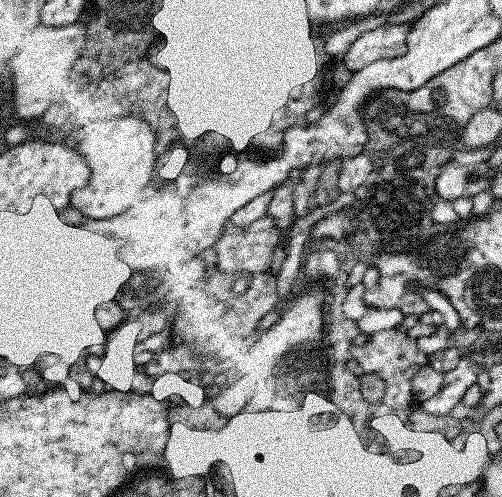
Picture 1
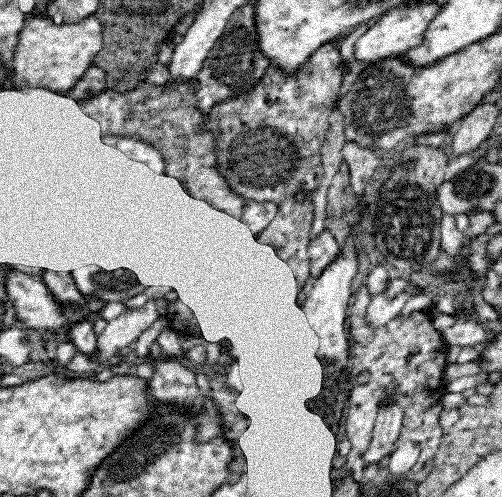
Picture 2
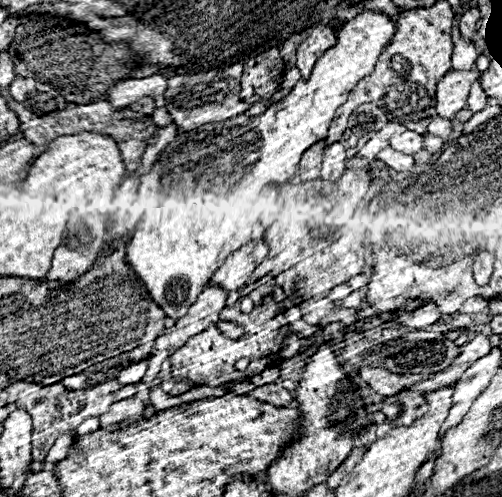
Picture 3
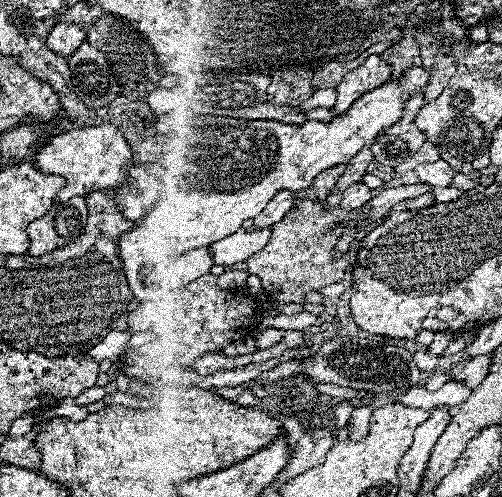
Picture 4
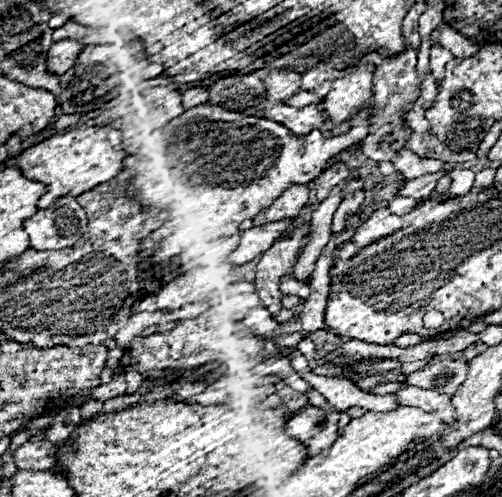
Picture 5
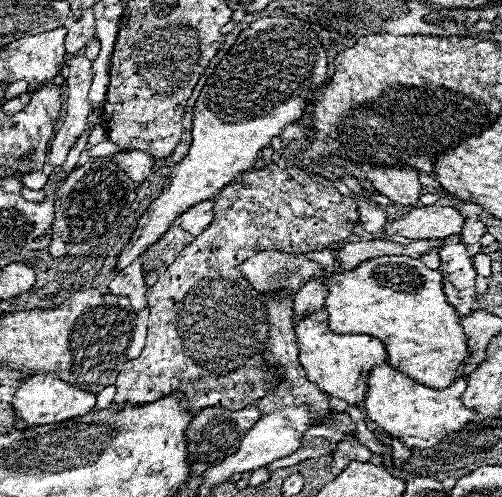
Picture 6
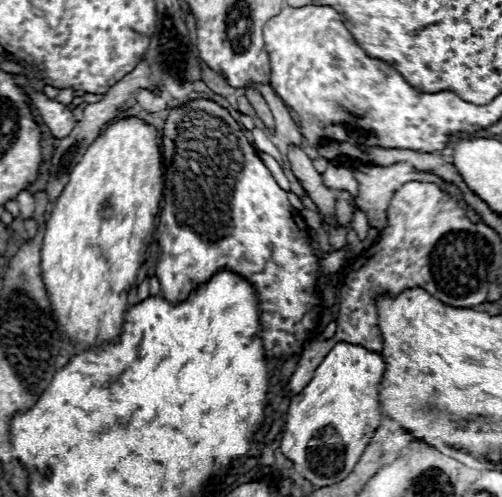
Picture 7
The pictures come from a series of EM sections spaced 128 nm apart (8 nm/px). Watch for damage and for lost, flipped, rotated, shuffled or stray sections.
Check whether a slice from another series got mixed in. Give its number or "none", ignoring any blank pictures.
7

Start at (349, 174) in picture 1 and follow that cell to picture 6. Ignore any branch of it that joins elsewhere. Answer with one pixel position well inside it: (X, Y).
(128, 281)

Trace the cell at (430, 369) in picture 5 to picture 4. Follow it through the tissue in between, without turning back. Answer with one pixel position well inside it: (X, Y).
(473, 372)

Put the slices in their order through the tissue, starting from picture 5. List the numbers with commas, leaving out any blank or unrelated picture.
5, 4, 3, 1, 2, 6

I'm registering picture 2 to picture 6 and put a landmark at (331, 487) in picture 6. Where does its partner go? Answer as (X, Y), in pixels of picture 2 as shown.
(96, 46)

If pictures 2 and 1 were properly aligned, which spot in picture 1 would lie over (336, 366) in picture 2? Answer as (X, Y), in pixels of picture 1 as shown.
(322, 347)

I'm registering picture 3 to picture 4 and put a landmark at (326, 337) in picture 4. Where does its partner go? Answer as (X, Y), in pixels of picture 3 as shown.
(342, 338)

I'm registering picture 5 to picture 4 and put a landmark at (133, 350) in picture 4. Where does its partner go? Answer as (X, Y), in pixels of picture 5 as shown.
(141, 343)

